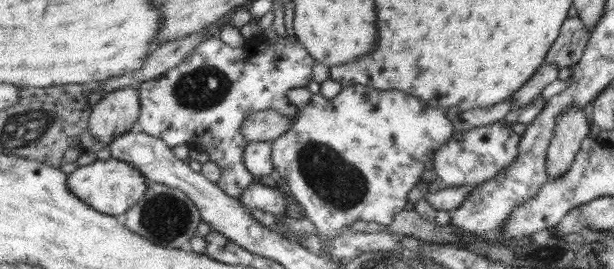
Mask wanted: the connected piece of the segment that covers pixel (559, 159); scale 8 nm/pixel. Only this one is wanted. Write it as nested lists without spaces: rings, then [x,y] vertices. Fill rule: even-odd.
[[[567,107],[555,117],[555,129],[545,152],[545,171],[553,179],[563,175],[571,165],[583,138],[592,135],[587,108]]]

